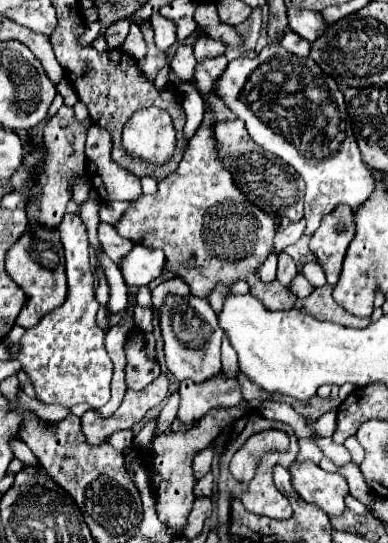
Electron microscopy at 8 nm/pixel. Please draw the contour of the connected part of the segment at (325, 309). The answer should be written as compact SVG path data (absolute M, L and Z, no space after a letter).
M323 285L321 289L315 289L309 297L297 299L295 309L301 309L303 313L309 313L311 317L319 321L331 321L331 323L341 323L345 327L367 327L371 319L359 319L355 315L349 315L343 307L337 307L337 303L331 297L329 285Z

